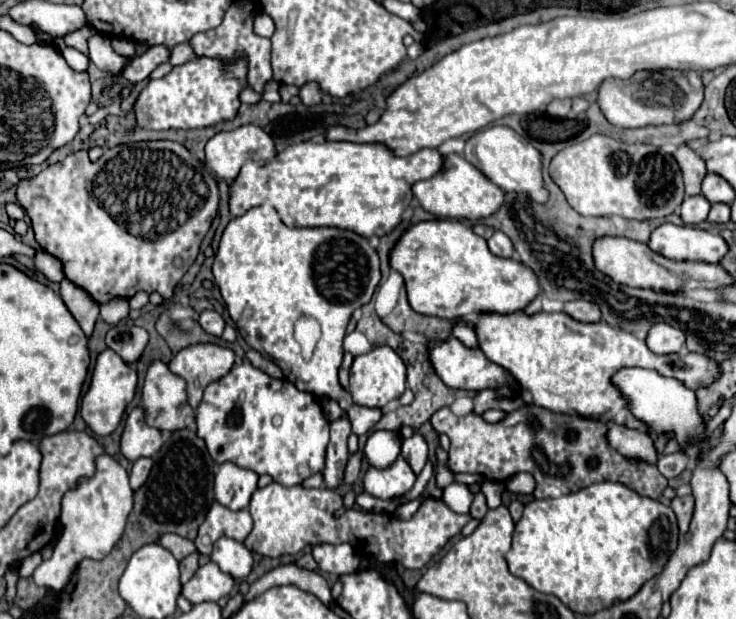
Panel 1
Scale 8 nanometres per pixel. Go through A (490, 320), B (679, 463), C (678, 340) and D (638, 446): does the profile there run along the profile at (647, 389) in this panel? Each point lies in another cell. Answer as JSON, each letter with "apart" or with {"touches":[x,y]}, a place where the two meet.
{"A":{"touches":[643,368]},"B":{"touches":[685,454]},"C":"apart","D":{"touches":[650,436]}}

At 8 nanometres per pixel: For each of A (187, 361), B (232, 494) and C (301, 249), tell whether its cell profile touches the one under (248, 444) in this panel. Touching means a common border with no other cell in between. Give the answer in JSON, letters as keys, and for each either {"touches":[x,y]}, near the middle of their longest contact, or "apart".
{"A":{"touches":[212,382]},"B":{"touches":[239,466]},"C":{"touches":[301,390]}}

